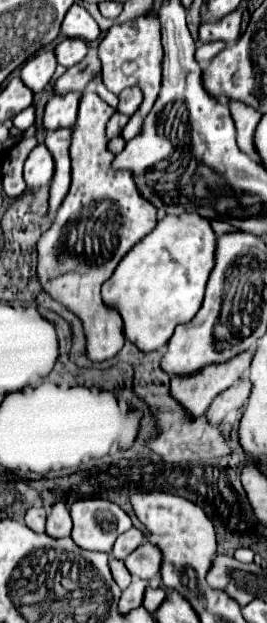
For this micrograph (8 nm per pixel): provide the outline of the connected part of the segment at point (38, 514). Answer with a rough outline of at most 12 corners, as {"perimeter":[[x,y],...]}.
{"perimeter":[[29,507],[25,513],[25,525],[35,533],[45,531],[43,507]]}

